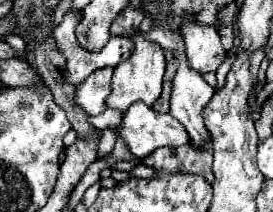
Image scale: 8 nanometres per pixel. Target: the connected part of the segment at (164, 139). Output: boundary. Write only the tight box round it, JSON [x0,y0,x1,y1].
[119,102,189,160]

